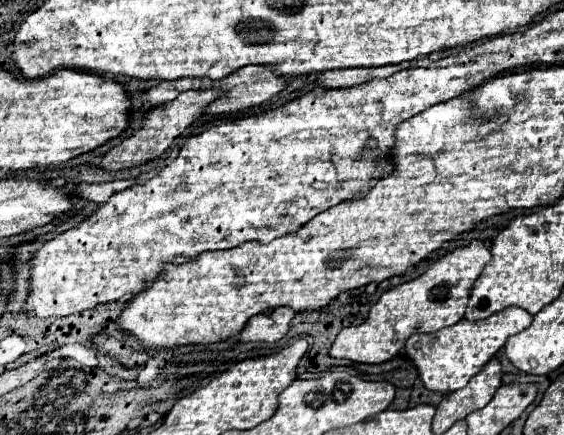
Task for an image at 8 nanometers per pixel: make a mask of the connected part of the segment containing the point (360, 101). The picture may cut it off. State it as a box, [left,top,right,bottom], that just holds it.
[21,67,493,317]

